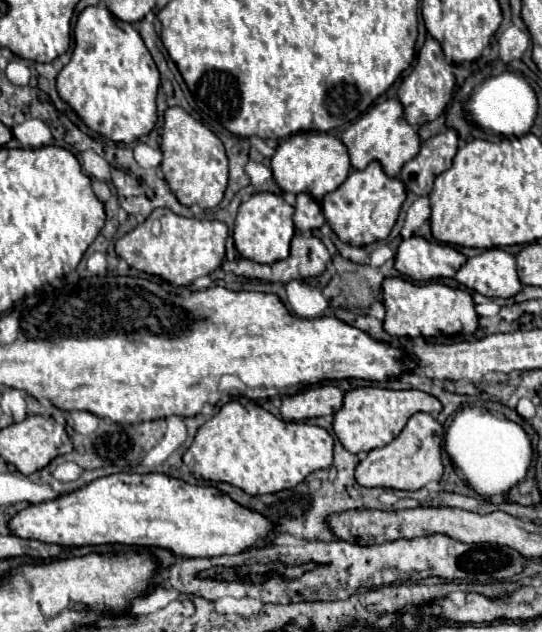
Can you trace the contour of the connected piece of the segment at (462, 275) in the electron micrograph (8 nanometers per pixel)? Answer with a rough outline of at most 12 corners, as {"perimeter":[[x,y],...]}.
{"perimeter":[[501,248],[467,258],[455,280],[493,298],[523,288],[515,258]]}

